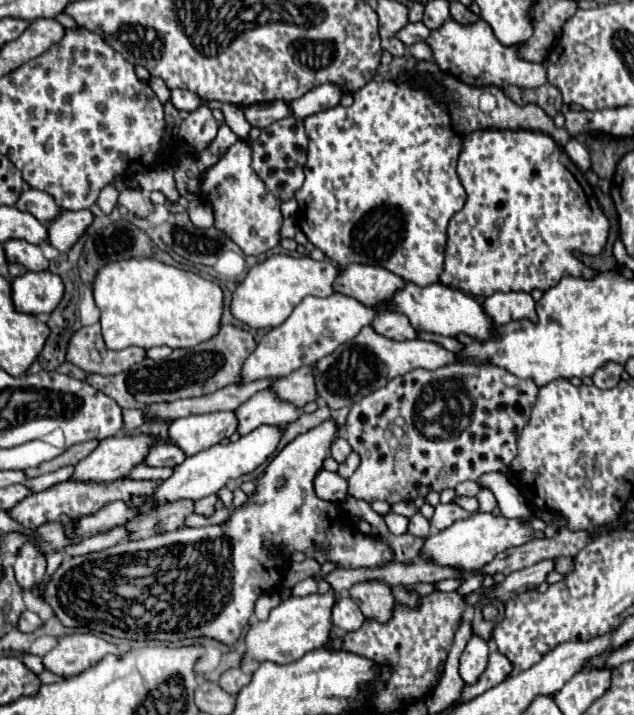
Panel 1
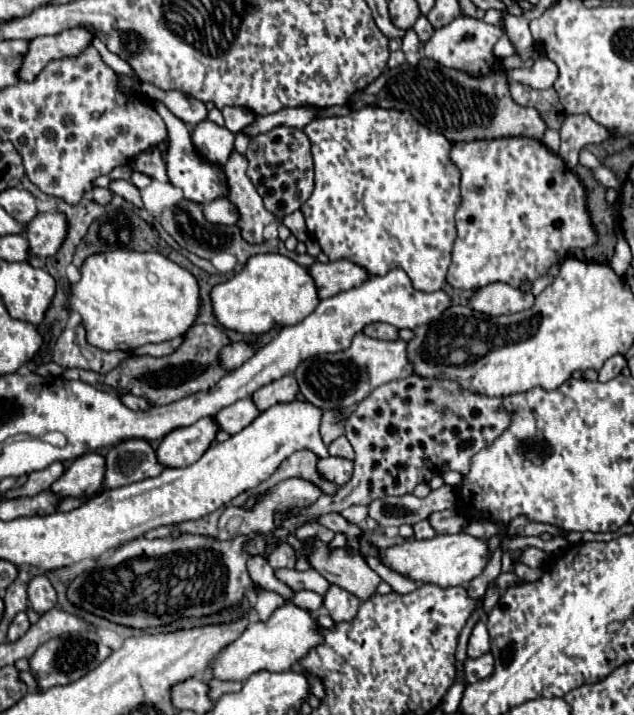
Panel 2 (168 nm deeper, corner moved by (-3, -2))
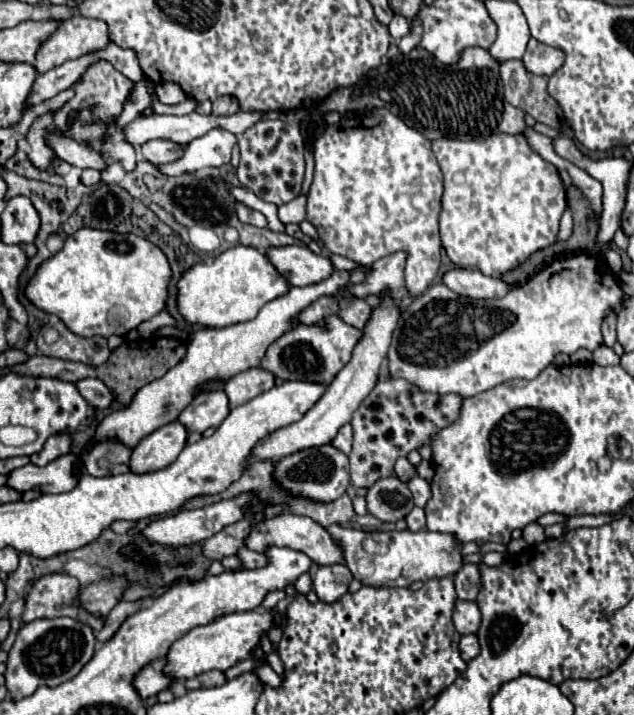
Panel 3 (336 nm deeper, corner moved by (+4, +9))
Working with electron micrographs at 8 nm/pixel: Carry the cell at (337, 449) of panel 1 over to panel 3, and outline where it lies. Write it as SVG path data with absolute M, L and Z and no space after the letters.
M346 424L344 428L340 428L338 436L332 440L332 446L336 446L338 450L342 450L344 454L350 454L352 448L352 426Z

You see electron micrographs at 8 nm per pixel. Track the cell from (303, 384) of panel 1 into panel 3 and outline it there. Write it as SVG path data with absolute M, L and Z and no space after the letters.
M248 368L224 384L230 408L236 408L274 386L274 376L262 368Z

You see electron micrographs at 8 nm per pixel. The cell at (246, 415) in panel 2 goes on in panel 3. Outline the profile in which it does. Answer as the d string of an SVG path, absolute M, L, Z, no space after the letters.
M214 388L210 392L198 394L196 400L180 412L178 422L188 432L204 432L206 428L220 426L228 414L230 414L230 408L228 408L228 398L224 390Z

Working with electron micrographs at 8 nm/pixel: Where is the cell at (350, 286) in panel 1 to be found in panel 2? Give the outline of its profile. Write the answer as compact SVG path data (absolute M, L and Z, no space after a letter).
M329 261L329 263L313 263L309 267L311 277L315 279L315 285L319 289L319 297L327 299L333 295L339 295L341 291L349 291L353 287L359 287L365 283L371 275L351 261Z

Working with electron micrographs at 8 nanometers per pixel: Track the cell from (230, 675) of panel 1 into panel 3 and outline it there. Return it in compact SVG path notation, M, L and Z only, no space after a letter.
M210 670L204 674L198 674L194 678L186 680L186 690L196 690L196 688L212 688L212 686L222 686L226 682L224 672L220 670Z

